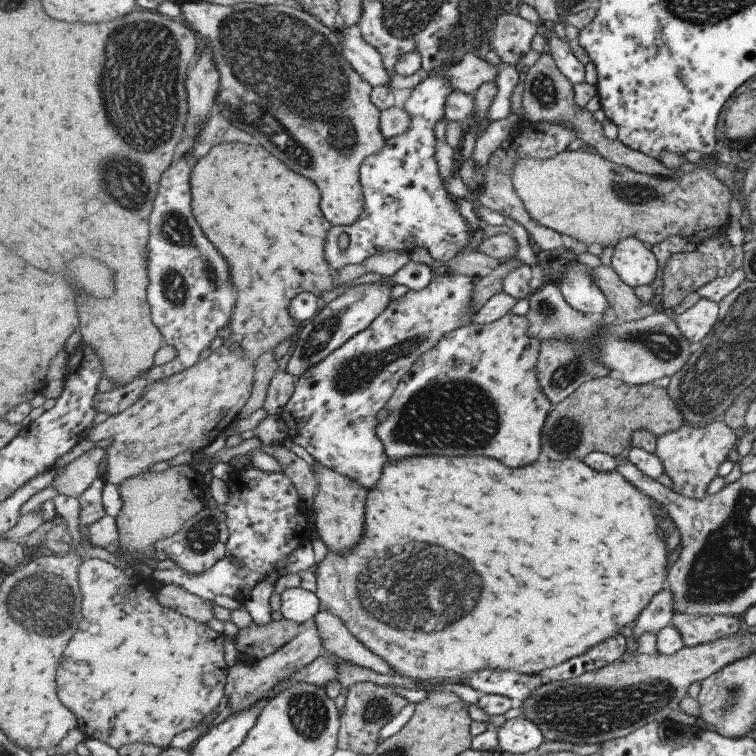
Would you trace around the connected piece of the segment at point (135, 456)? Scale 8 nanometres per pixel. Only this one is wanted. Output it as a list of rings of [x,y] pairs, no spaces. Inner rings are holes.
[[[225,142],[212,147],[213,150],[199,160],[199,164],[195,166],[195,172],[191,174],[191,189],[193,192],[193,212],[195,216],[199,216],[199,224],[203,224],[203,230],[207,232],[207,236],[211,236],[211,242],[219,251],[222,252],[223,257],[231,264],[232,274],[239,290],[238,304],[235,308],[230,324],[230,336],[221,342],[221,347],[213,353],[208,354],[198,364],[190,367],[187,371],[172,375],[171,377],[156,381],[153,383],[148,392],[139,400],[133,407],[127,408],[125,412],[108,417],[101,423],[95,425],[87,436],[88,440],[93,442],[103,442],[111,438],[112,443],[107,448],[108,469],[107,482],[116,484],[118,487],[131,478],[145,475],[148,472],[148,467],[155,463],[173,460],[175,456],[183,454],[183,452],[191,453],[199,452],[207,449],[211,444],[214,444],[222,435],[227,432],[229,426],[237,420],[237,414],[243,410],[245,404],[251,399],[251,392],[254,390],[255,376],[256,376],[256,361],[266,354],[277,348],[283,340],[287,340],[295,332],[301,331],[297,327],[290,316],[289,304],[303,292],[315,294],[320,298],[321,292],[331,291],[333,288],[333,280],[337,276],[337,270],[331,268],[330,262],[326,260],[326,241],[333,230],[333,224],[327,220],[325,214],[322,212],[321,202],[322,193],[319,191],[318,185],[312,182],[309,178],[293,172],[291,168],[287,168],[279,158],[275,158],[267,148],[263,146],[249,146],[246,143]]]

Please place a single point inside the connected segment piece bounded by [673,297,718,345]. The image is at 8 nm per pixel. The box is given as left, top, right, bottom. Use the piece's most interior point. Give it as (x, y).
(694, 324)

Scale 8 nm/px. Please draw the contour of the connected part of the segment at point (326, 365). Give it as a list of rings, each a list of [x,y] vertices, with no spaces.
[[[461,274],[445,275],[435,278],[424,290],[409,291],[392,300],[385,312],[366,330],[300,377],[291,398],[279,412],[290,431],[290,440],[303,446],[321,465],[349,477],[367,488],[367,491],[378,488],[384,469],[388,466],[388,457],[378,436],[380,423],[377,422],[377,412],[386,408],[404,374],[410,371],[425,352],[431,351],[452,331],[473,324],[479,310],[474,304],[475,282],[475,279]]]

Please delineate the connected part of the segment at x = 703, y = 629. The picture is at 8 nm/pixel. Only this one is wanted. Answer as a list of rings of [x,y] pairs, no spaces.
[[[675,613],[670,625],[677,630],[684,647],[693,647],[736,635],[741,628],[740,622],[740,618],[726,615],[693,617]]]

